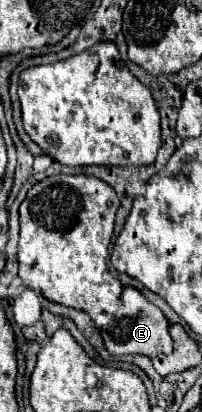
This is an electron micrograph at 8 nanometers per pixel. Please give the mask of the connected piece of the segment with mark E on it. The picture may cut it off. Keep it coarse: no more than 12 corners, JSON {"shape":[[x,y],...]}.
{"shape":[[138,288],[102,330],[110,354],[170,354],[170,322]]}

